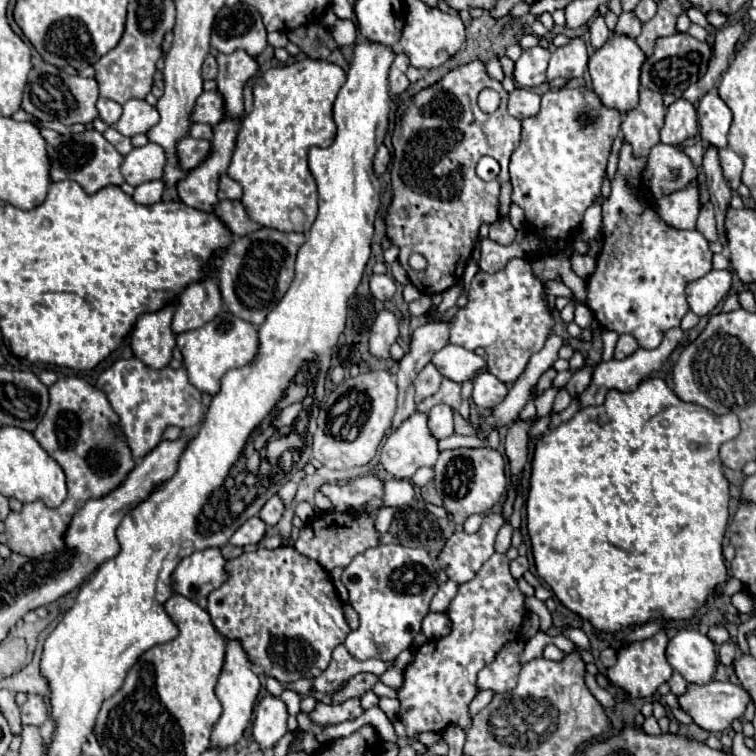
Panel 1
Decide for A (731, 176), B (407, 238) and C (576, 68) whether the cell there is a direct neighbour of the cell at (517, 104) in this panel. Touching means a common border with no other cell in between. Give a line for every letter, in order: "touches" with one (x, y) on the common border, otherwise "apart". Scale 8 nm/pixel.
A: apart
B: touches (509, 112)
C: apart

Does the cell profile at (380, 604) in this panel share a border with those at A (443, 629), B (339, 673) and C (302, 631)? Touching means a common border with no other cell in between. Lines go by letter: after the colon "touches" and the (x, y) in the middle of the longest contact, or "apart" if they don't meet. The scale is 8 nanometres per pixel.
A: touches (422, 621)
B: touches (364, 659)
C: touches (346, 637)

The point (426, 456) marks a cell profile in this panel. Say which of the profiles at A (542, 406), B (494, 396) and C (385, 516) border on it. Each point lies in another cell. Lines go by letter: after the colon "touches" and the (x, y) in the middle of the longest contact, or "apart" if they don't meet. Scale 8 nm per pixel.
A: apart
B: apart
C: apart

